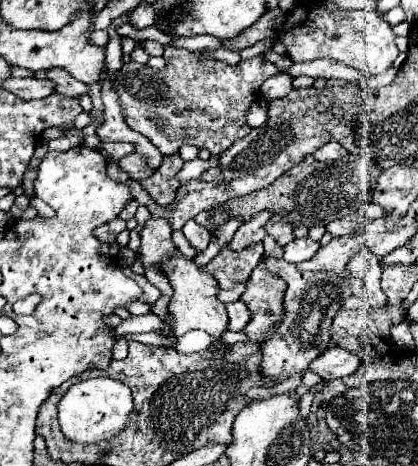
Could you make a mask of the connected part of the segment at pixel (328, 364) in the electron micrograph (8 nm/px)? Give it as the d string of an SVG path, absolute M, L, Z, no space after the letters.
M329 347L315 361L311 361L309 367L323 379L335 379L335 377L347 377L355 373L359 363L361 359L353 351L341 347Z

